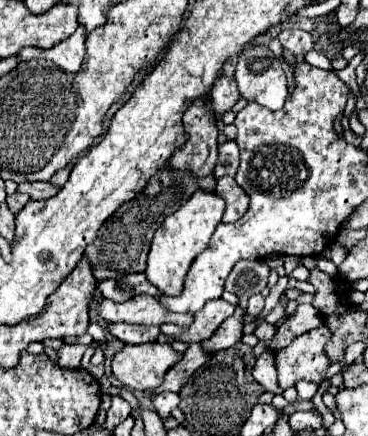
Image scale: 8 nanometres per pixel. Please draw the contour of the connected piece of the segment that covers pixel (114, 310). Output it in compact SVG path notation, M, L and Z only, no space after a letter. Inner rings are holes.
M135 296L127 302L111 302L103 300L99 304L99 316L105 318L109 324L113 322L125 322L125 324L145 324L145 326L161 326L161 324L177 324L177 326L191 326L193 314L177 314L171 310L165 310L157 296Z

